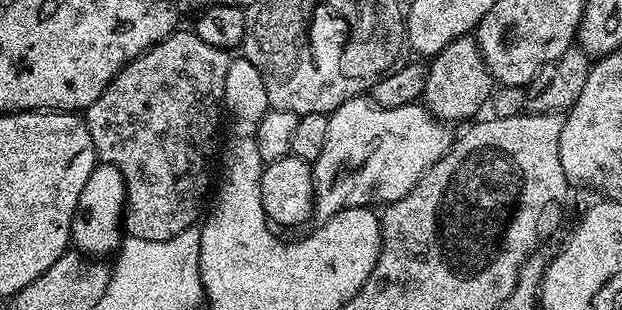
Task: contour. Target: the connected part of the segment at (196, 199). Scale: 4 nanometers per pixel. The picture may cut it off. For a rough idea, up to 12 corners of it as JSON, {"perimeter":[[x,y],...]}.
{"perimeter":[[190,29],[85,111],[126,233],[173,240],[213,190],[232,55]]}

